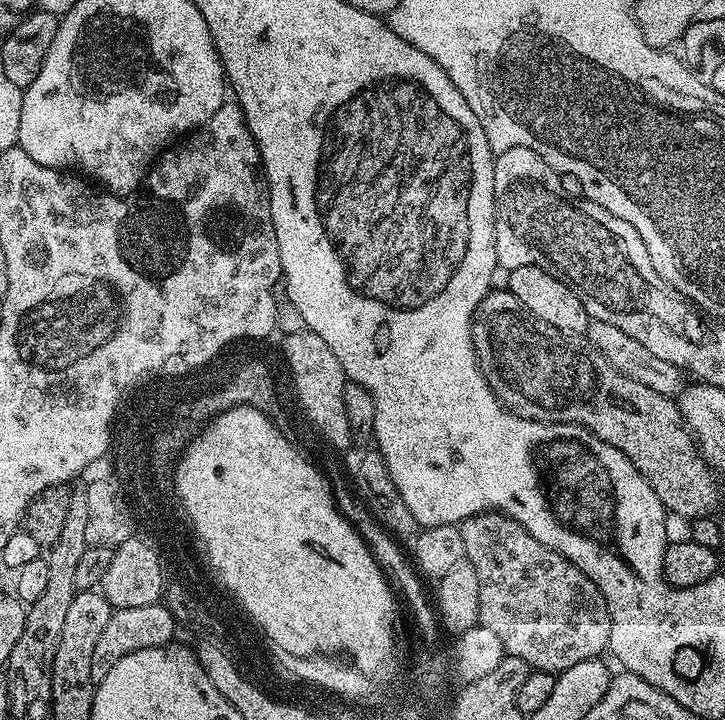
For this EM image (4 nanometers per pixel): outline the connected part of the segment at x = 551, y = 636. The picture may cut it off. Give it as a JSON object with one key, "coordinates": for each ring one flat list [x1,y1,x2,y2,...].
{"coordinates":[[480,512,477,516,466,518,458,527,462,534,464,559,468,560,470,566,474,566,474,571,478,573,479,627,494,630,494,634,498,634,498,638,501,639,507,655,522,658,522,662,526,662,529,669,537,672,559,674,565,672,570,666,578,666,578,662,597,659,601,655,600,651,603,653,607,649,610,630,612,629,612,619,608,613,604,596,600,592,600,587,594,582,590,582,590,578,586,578,586,574,582,574,582,570,578,570,578,566,574,566,574,562,570,562,566,558,562,558,562,554,542,546,542,542,538,542,538,538,531,536,518,522,514,522,508,516,498,512]]}

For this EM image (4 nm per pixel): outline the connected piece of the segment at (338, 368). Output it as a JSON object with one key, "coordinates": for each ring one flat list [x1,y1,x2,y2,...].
{"coordinates":[[290,334,288,340,288,356,292,360,292,366,296,372,296,384,300,387,300,396,307,405,307,410,312,415,308,422,329,440,336,448,344,448,348,443,353,443,354,437,350,430,350,424,346,422,346,402,344,401,344,386,346,377,338,358,334,358,334,350,318,338,318,334,312,336]]}

